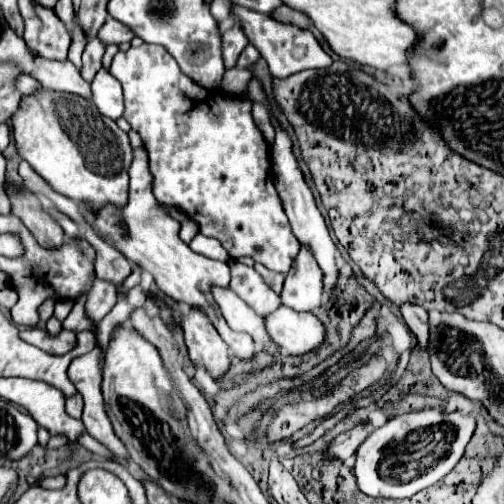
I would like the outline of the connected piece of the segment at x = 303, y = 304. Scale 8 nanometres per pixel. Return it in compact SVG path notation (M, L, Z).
M299 249L281 291L281 303L295 311L313 311L321 305L323 271L315 265L311 249Z

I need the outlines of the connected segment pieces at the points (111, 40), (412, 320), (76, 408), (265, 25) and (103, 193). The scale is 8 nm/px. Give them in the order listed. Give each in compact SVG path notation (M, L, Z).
M109 17L105 21L105 25L99 29L99 39L103 41L103 45L121 45L121 43L129 43L135 35L131 33L131 29L127 29L123 23L119 23L117 19Z
M401 305L401 315L407 323L407 327L413 331L413 335L417 337L419 345L425 349L427 347L427 339L429 339L429 325L427 325L427 311L423 307L417 305Z
M75 393L73 397L67 399L67 413L75 419L81 419L81 411L83 411L83 397L81 393Z
M239 5L233 7L233 13L239 17L249 41L257 47L261 57L267 61L273 77L287 79L293 73L299 73L311 67L329 67L333 63L333 59L323 51L321 43L315 39L315 35L309 29L303 31L303 29L295 29L295 25L283 25L281 21L275 21L269 15L263 15Z
M47 89L23 95L19 109L11 117L11 127L21 159L57 193L83 201L91 209L99 209L105 203L127 203L127 169L131 163L129 137L115 121L101 115L89 99Z

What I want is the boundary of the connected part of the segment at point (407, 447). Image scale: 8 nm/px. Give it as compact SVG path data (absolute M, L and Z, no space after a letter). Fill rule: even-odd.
M421 409L403 415L395 415L383 427L375 429L359 447L355 461L355 477L359 489L371 497L387 497L387 499L405 499L415 495L421 489L427 489L441 481L453 467L461 461L465 447L469 445L475 433L475 417L465 415L461 411L443 411L443 409Z

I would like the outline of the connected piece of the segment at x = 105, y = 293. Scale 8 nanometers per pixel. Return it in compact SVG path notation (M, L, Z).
M97 279L95 283L97 285L93 287L93 295L89 295L85 301L85 313L93 323L99 323L111 311L111 307L117 303L117 295L115 295L113 285L109 285L101 279Z

